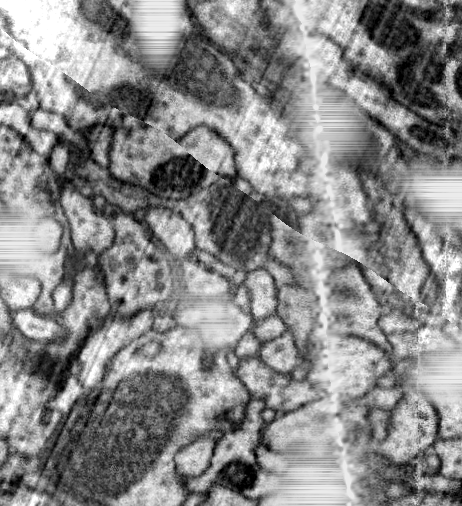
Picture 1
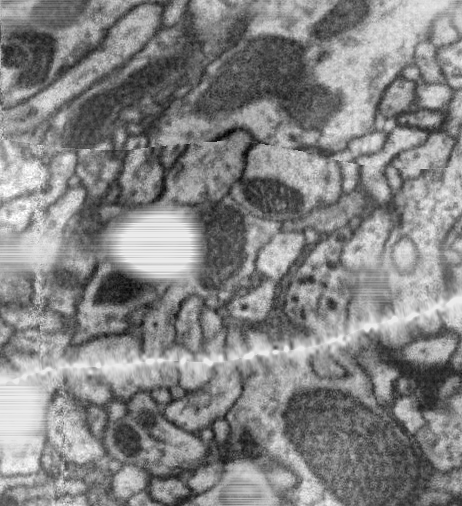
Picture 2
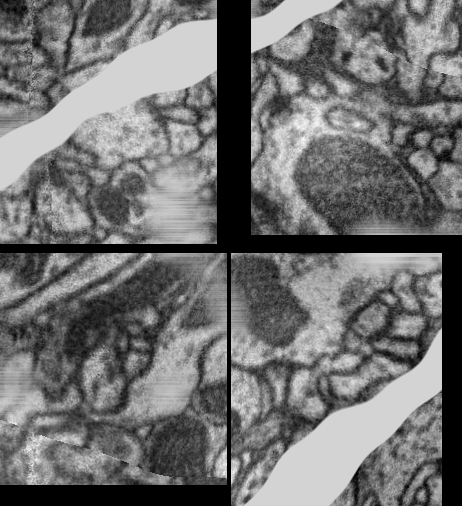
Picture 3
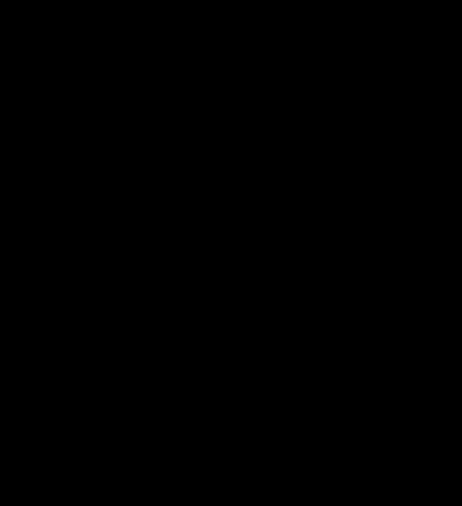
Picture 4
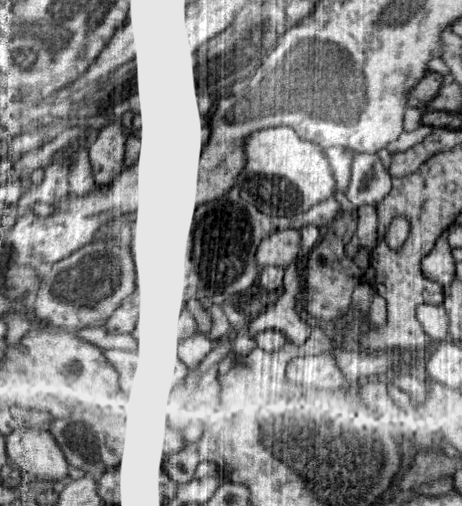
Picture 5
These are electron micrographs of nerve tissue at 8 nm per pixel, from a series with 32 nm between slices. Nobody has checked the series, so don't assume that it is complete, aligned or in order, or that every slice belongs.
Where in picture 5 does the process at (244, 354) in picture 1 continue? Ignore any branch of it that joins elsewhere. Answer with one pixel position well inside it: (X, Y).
(192, 351)

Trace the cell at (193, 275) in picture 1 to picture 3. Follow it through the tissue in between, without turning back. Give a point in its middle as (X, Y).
(292, 48)

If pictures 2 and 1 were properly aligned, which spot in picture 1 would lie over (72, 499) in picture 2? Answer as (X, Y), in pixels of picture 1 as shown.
(408, 502)

